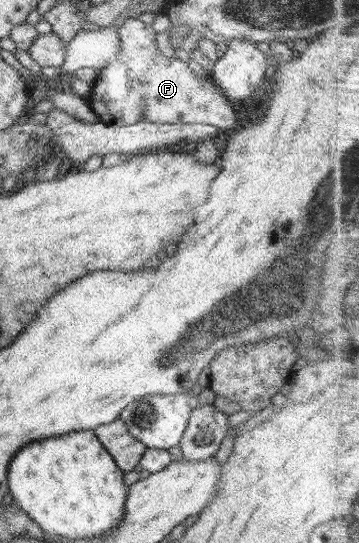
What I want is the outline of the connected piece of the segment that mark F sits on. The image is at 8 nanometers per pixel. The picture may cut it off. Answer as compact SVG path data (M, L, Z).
M127 18L125 23L119 27L118 30L119 39L120 39L120 50L116 55L116 58L109 62L109 65L106 65L98 74L95 76L92 90L90 95L86 98L91 104L91 109L98 115L98 118L105 125L115 124L118 126L130 126L135 125L142 121L143 117L147 121L156 124L207 124L214 125L218 127L219 130L225 130L232 132L237 126L237 117L235 116L237 112L237 106L229 101L229 99L223 94L223 91L215 85L214 81L210 78L209 74L205 74L203 77L199 77L198 73L195 73L185 62L180 58L171 58L165 56L161 50L157 47L155 35L156 32L153 29L152 25L147 25L143 21L138 21L136 18Z

